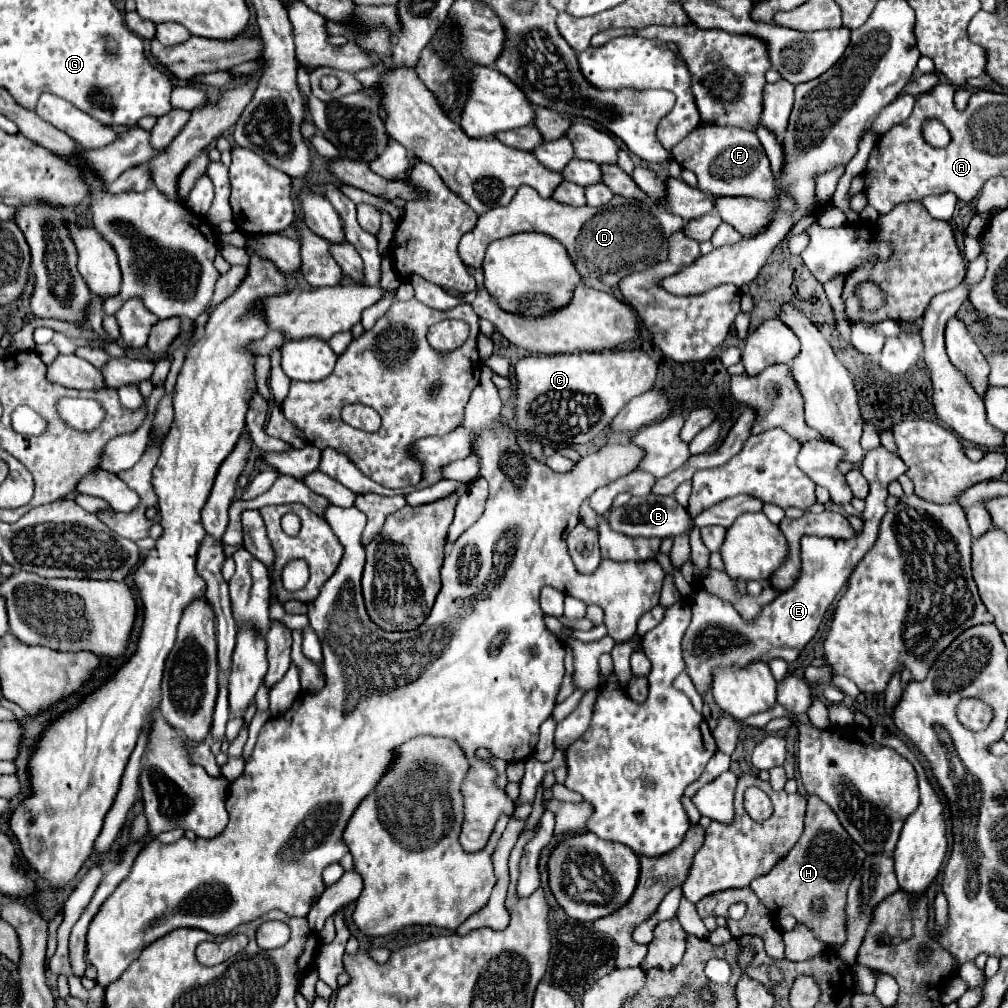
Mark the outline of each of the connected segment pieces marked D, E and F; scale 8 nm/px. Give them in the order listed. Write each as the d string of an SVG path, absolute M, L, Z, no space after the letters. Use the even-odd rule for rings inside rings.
M523 186L507 206L489 210L483 216L479 216L477 226L471 232L463 234L459 242L459 256L463 264L471 268L481 268L487 244L519 232L541 232L559 240L567 248L577 270L587 280L597 278L605 286L613 288L619 284L619 280L623 280L633 272L637 262L641 270L659 260L665 260L667 236L683 228L683 224L685 224L683 218L663 210L651 200L639 202L639 200L615 196L611 204L605 204L599 208L591 208L591 206L571 208L567 204L559 204L553 198L543 200L533 188Z
M883 446L875 448L875 450L869 450L863 458L863 464L861 464L861 474L865 476L865 480L869 482L869 496L865 498L865 510L861 514L861 520L863 520L863 530L857 532L853 538L849 540L835 540L835 538L821 538L821 536L803 536L801 538L801 572L795 580L795 584L781 592L771 604L767 604L761 612L759 618L747 622L743 620L735 608L731 604L727 604L725 600L719 600L717 596L713 594L707 594L703 588L697 588L695 592L695 598L693 598L693 620L685 632L685 638L683 638L683 660L687 664L687 674L691 676L695 688L699 694L705 694L711 686L711 668L717 668L717 666L731 666L731 664L739 664L739 666L747 666L755 660L773 660L773 658L781 658L785 662L793 662L799 652L805 648L805 644L817 634L819 630L819 624L827 612L827 608L831 606L831 602L835 600L835 596L841 592L841 588L847 584L851 572L855 570L855 566L865 558L865 554L873 548L875 540L877 540L877 534L879 534L879 524L881 524L881 518L885 516L887 512L887 506L885 506L885 500L887 500L887 486L889 482L897 480L901 474L907 472L907 466L903 464L903 460L895 454L891 454L889 450L885 450Z
M705 126L689 132L673 150L673 158L691 170L699 180L699 190L711 196L747 196L765 202L773 202L777 192L773 186L771 166L757 136L737 126Z

